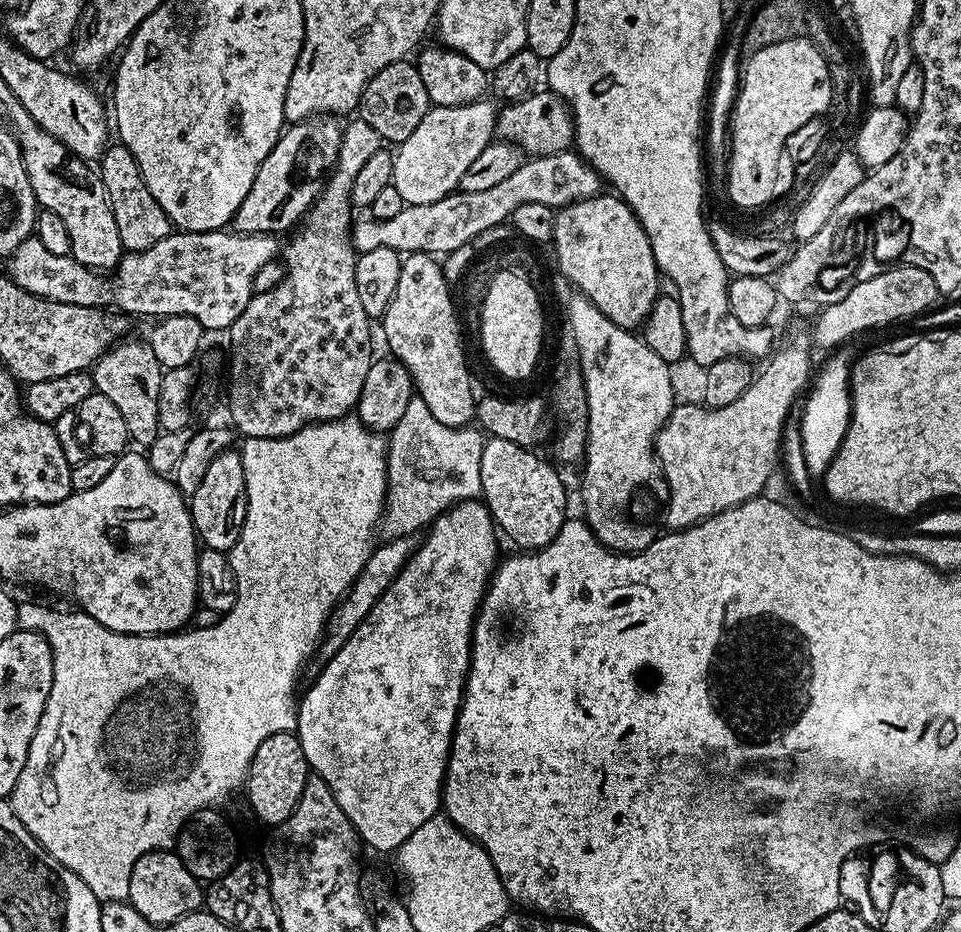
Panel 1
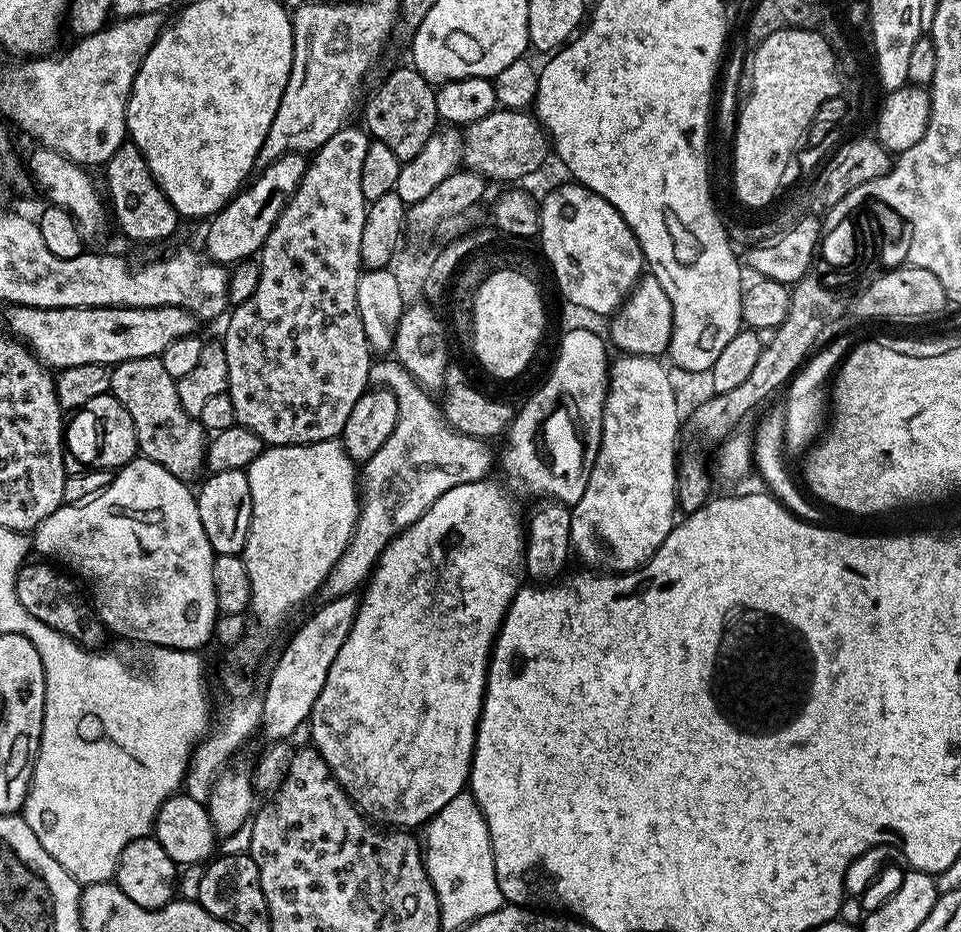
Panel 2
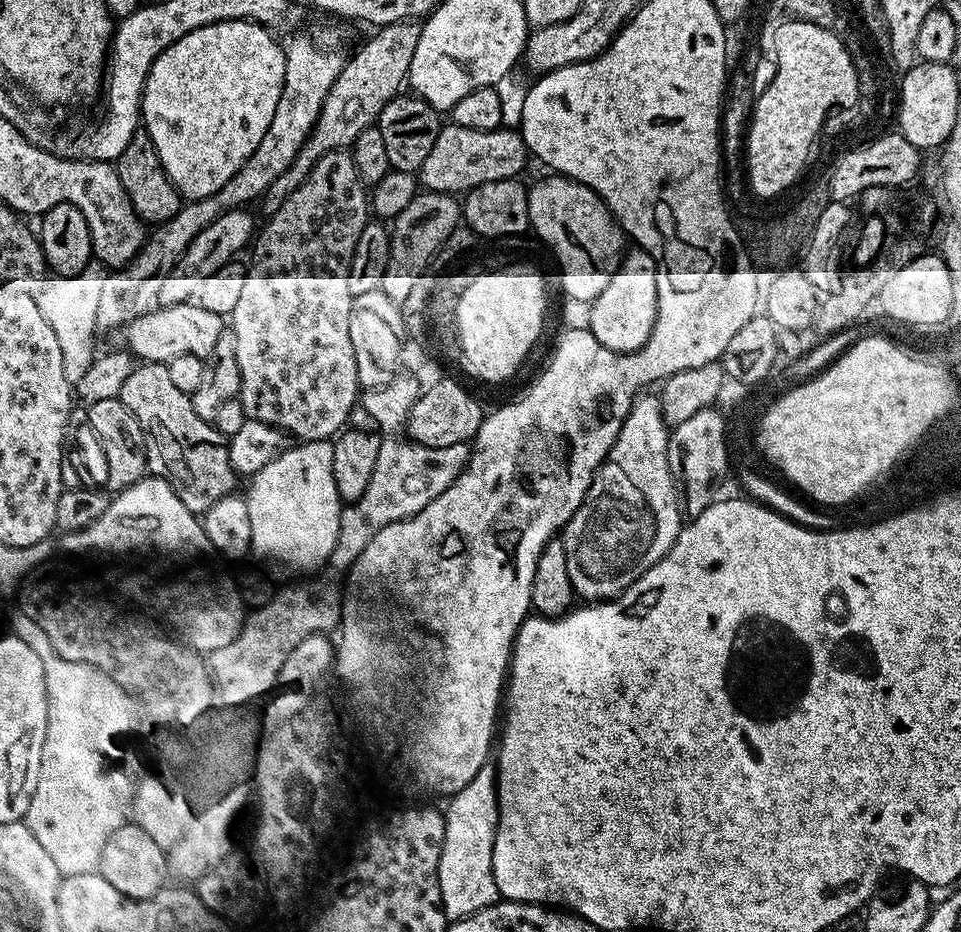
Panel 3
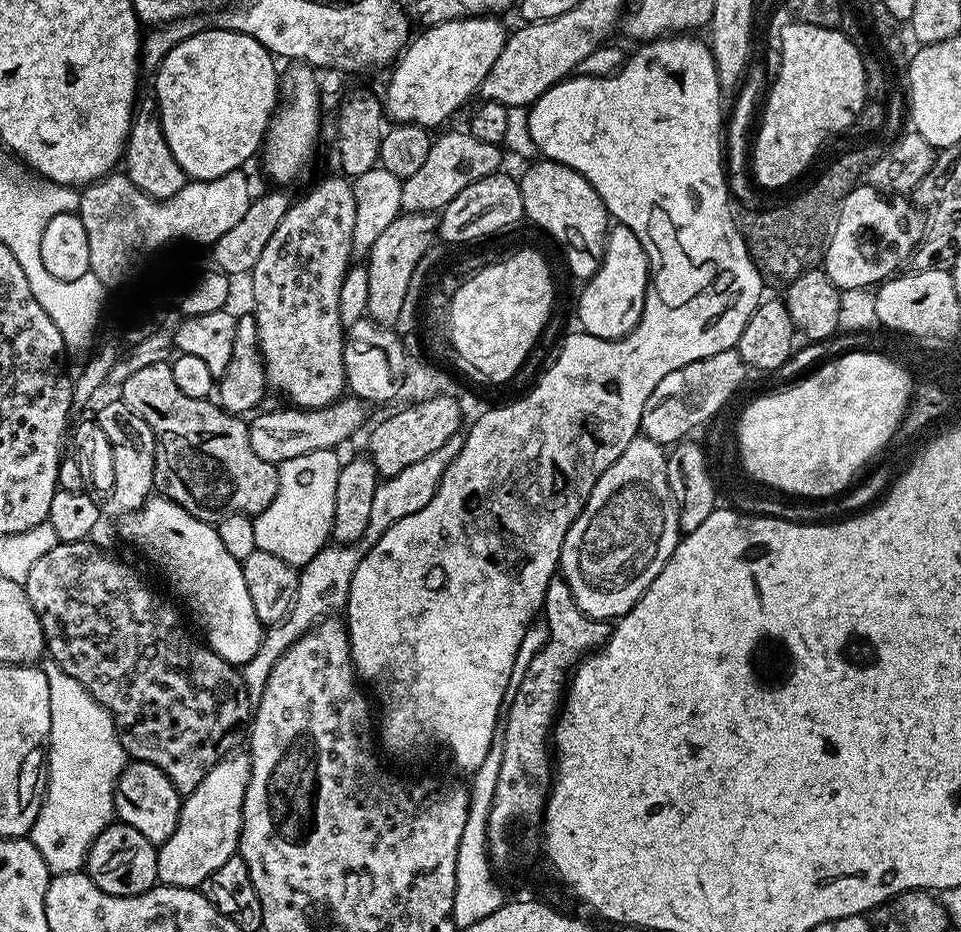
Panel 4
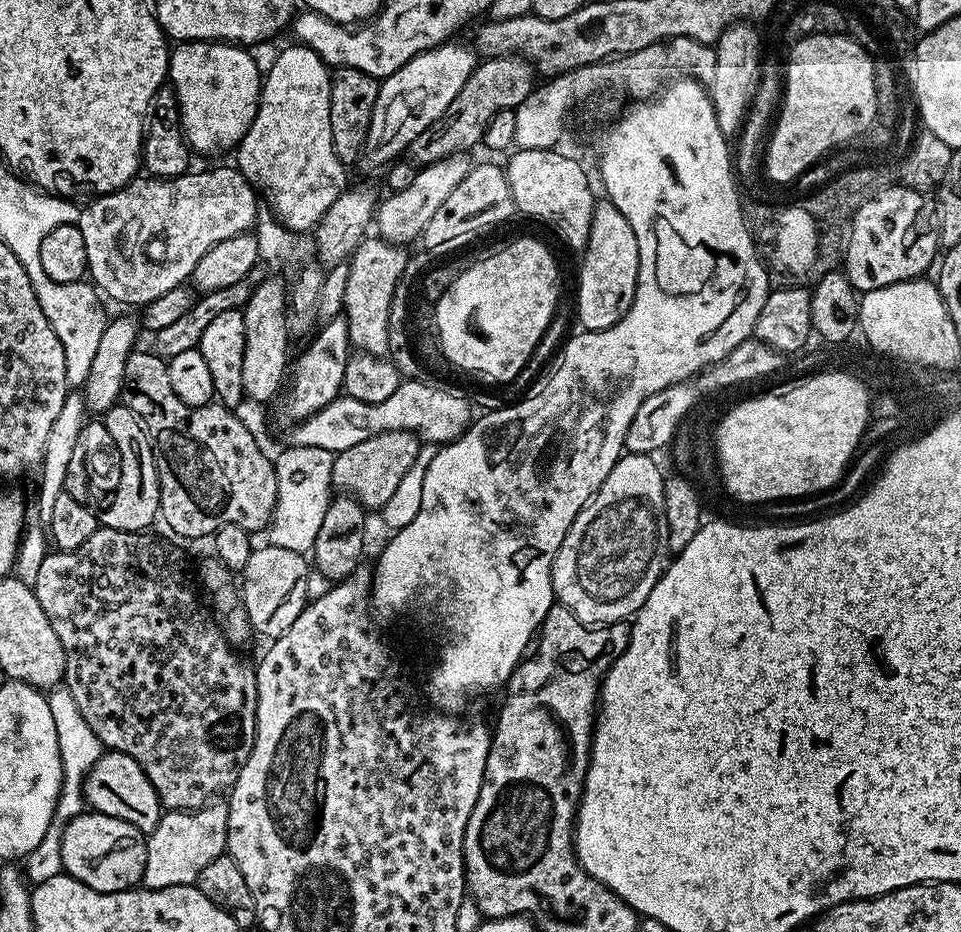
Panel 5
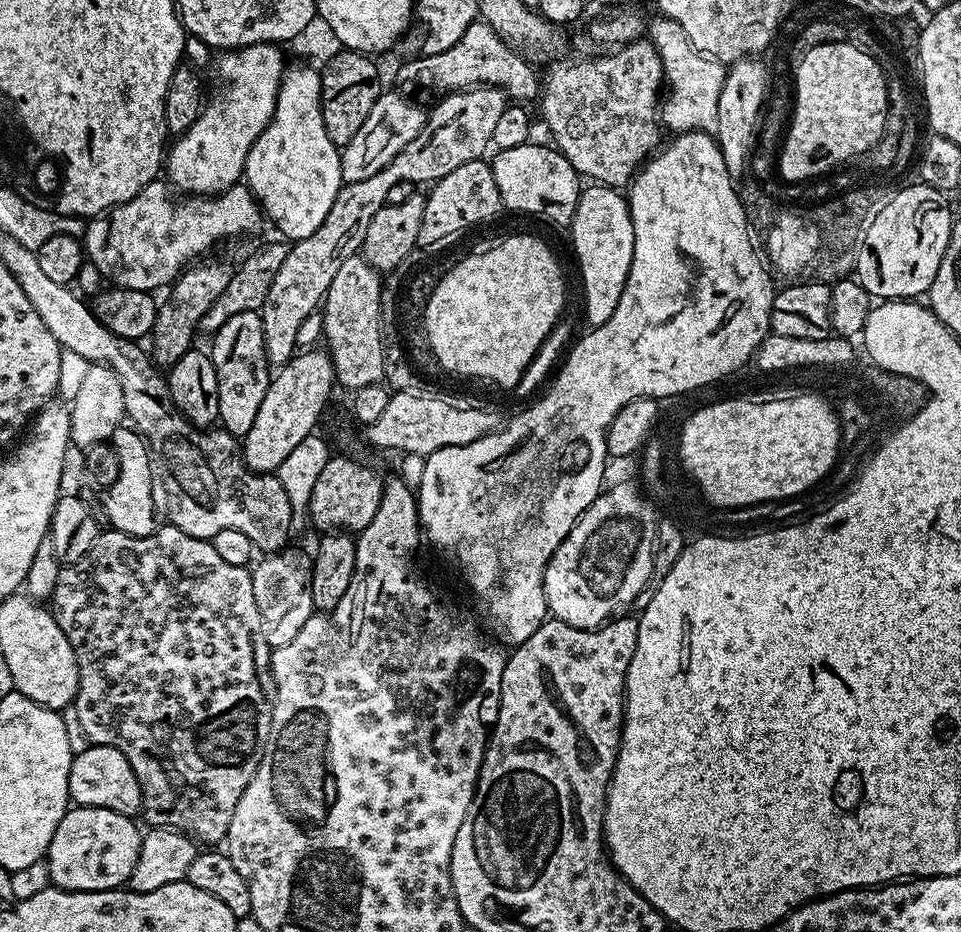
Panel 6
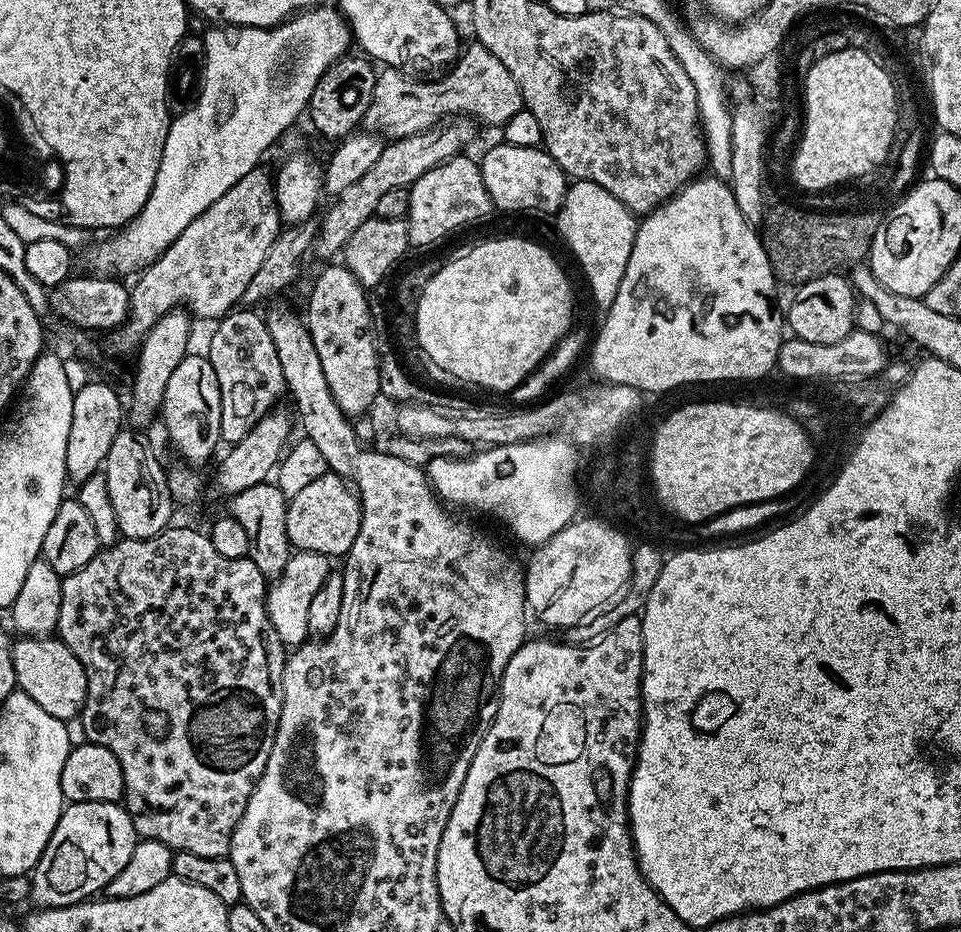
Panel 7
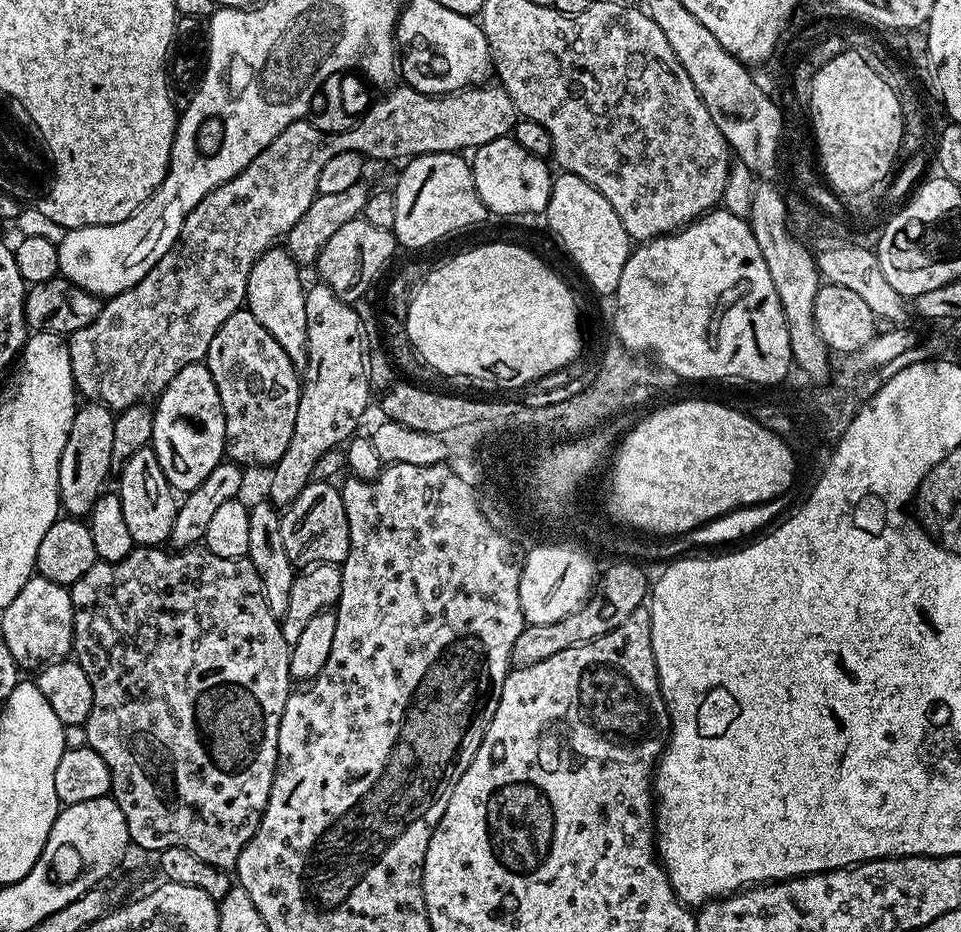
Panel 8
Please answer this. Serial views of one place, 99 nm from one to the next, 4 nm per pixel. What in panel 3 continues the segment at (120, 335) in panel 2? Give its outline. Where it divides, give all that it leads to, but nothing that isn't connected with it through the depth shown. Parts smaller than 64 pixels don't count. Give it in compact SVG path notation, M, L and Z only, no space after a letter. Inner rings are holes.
M191 302L159 307L155 312L136 317L122 328L127 351L144 362L167 362L182 354L194 354L199 360L215 357L218 338L226 330L225 317L214 310L202 310Z

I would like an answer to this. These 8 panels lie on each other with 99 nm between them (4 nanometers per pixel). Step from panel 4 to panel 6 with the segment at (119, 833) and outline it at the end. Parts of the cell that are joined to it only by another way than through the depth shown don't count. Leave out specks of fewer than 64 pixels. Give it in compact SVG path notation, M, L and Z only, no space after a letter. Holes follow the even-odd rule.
M69 807L62 822L58 822L58 830L54 830L54 838L48 847L48 880L67 892L110 892L127 885L132 879L132 871L140 853L142 832L136 829L136 822L133 817L123 816L114 810Z

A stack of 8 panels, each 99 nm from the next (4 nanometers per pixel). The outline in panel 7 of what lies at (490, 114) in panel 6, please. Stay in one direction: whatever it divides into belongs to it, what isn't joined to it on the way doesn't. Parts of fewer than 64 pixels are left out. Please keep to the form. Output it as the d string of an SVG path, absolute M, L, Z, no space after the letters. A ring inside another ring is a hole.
M454 116L451 117L435 128L427 128L424 132L419 132L413 136L407 136L401 140L394 140L385 143L382 154L378 154L378 162L374 162L374 166L370 166L370 170L366 170L366 174L362 174L362 178L358 178L358 182L346 186L346 190L335 193L332 205L328 208L328 213L321 219L318 224L316 233L316 242L314 245L315 255L328 256L324 258L332 258L346 246L348 239L354 234L354 230L358 230L358 226L362 226L362 222L373 219L376 216L376 207L378 206L378 198L382 198L382 194L386 194L395 188L411 188L412 184L422 178L422 174L426 174L426 170L430 170L434 166L438 166L442 162L452 160L454 157L461 155L465 151L464 148L476 136L477 121L470 116Z

